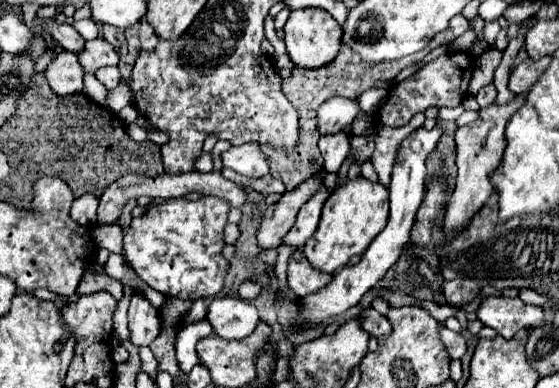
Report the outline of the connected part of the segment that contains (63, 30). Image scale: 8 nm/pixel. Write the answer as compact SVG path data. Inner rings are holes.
M50 21L46 25L44 33L52 35L58 41L60 47L64 47L66 51L72 51L72 53L80 53L84 49L84 43L86 43L86 39L72 25L68 25L68 23L58 25L56 21Z

